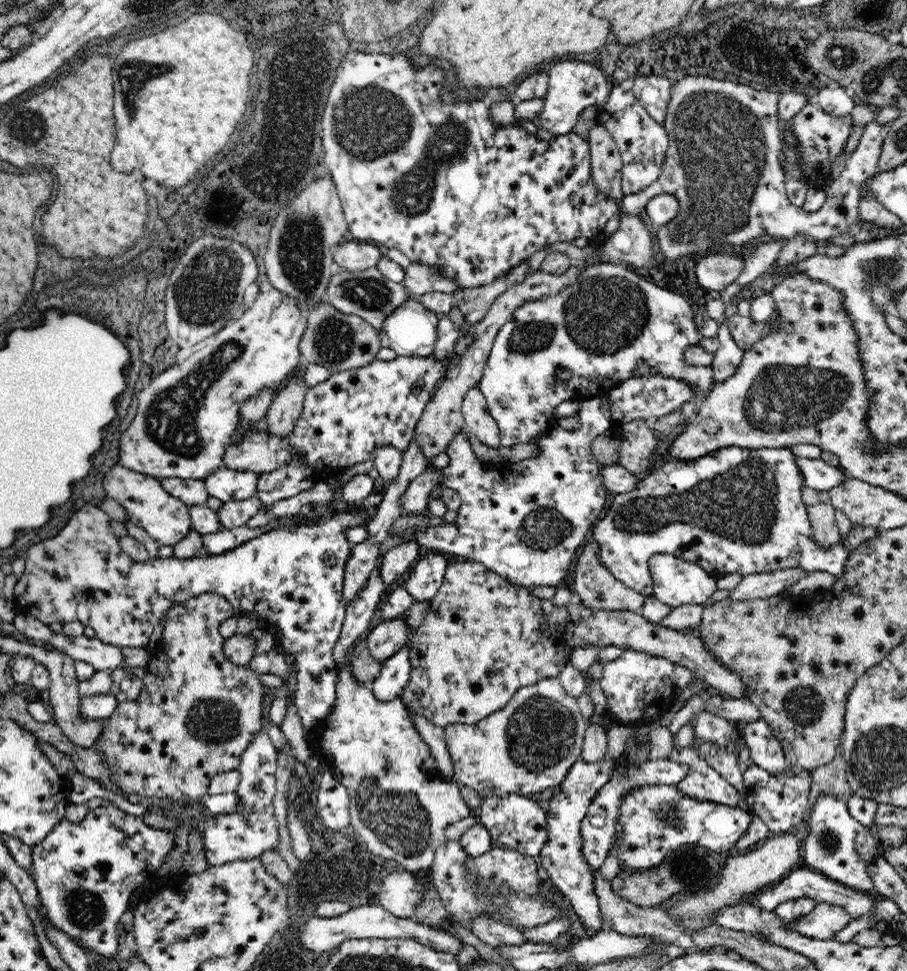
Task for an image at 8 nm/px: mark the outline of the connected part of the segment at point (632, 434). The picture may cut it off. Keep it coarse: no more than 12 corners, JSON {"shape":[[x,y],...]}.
{"shape":[[649,422],[610,428],[619,464],[636,476],[650,467],[658,435]]}

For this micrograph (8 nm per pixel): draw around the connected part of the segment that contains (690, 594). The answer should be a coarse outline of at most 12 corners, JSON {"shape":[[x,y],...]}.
{"shape":[[670,553],[652,555],[653,595],[704,604],[717,576]]}

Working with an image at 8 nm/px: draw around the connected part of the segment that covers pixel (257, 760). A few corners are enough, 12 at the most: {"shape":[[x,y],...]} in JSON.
{"shape":[[256,732],[242,753],[237,808],[264,810],[278,794],[278,749]]}

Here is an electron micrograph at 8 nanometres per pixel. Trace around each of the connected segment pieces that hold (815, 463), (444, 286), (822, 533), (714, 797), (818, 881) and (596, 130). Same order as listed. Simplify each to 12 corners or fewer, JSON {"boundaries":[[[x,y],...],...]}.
{"boundaries":[[[796,459],[806,487],[832,491],[848,472],[825,460]],[[411,262],[403,285],[412,294],[445,292],[459,284],[439,266]],[[807,506],[813,538],[822,546],[840,543],[835,507]],[[674,748],[688,774],[672,784],[682,796],[729,807],[742,793],[694,748]],[[796,867],[776,885],[742,904],[769,913],[778,905],[812,898],[842,906],[856,919],[876,899]],[[600,123],[590,131],[592,176],[621,204],[623,160]]]}

